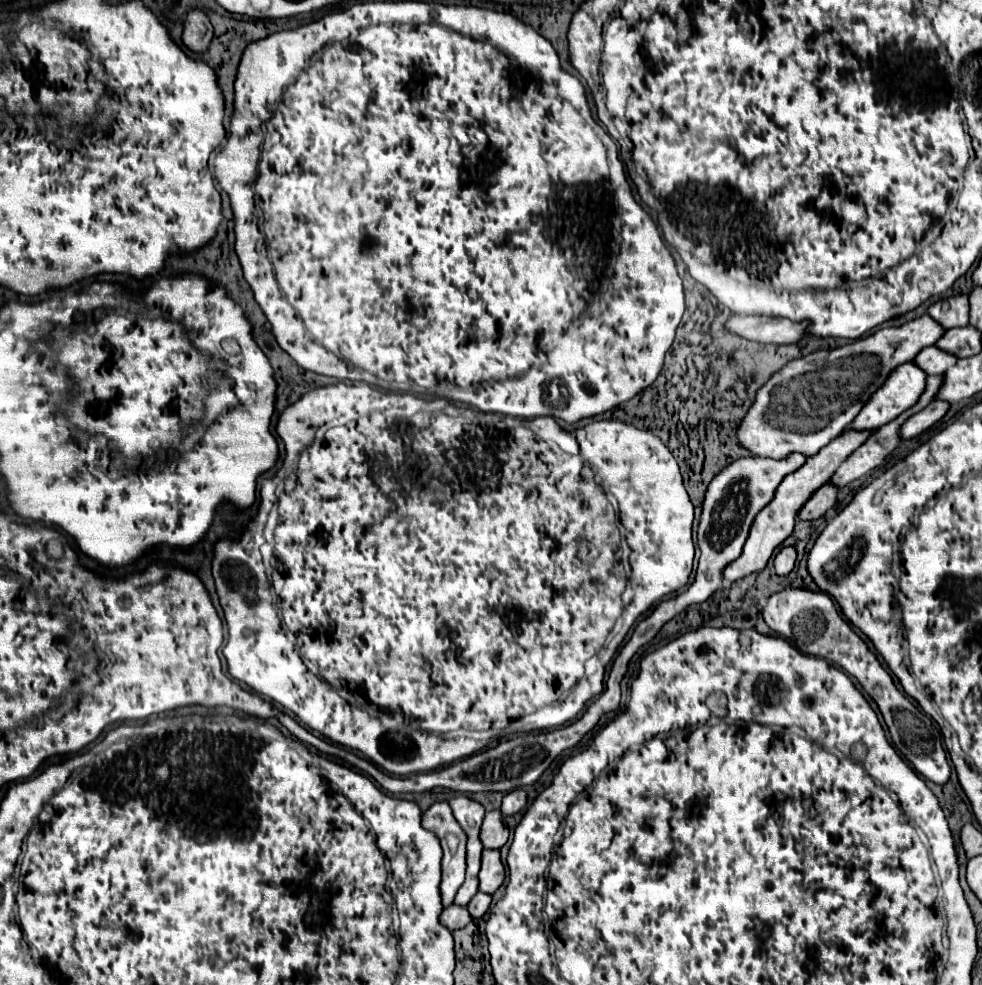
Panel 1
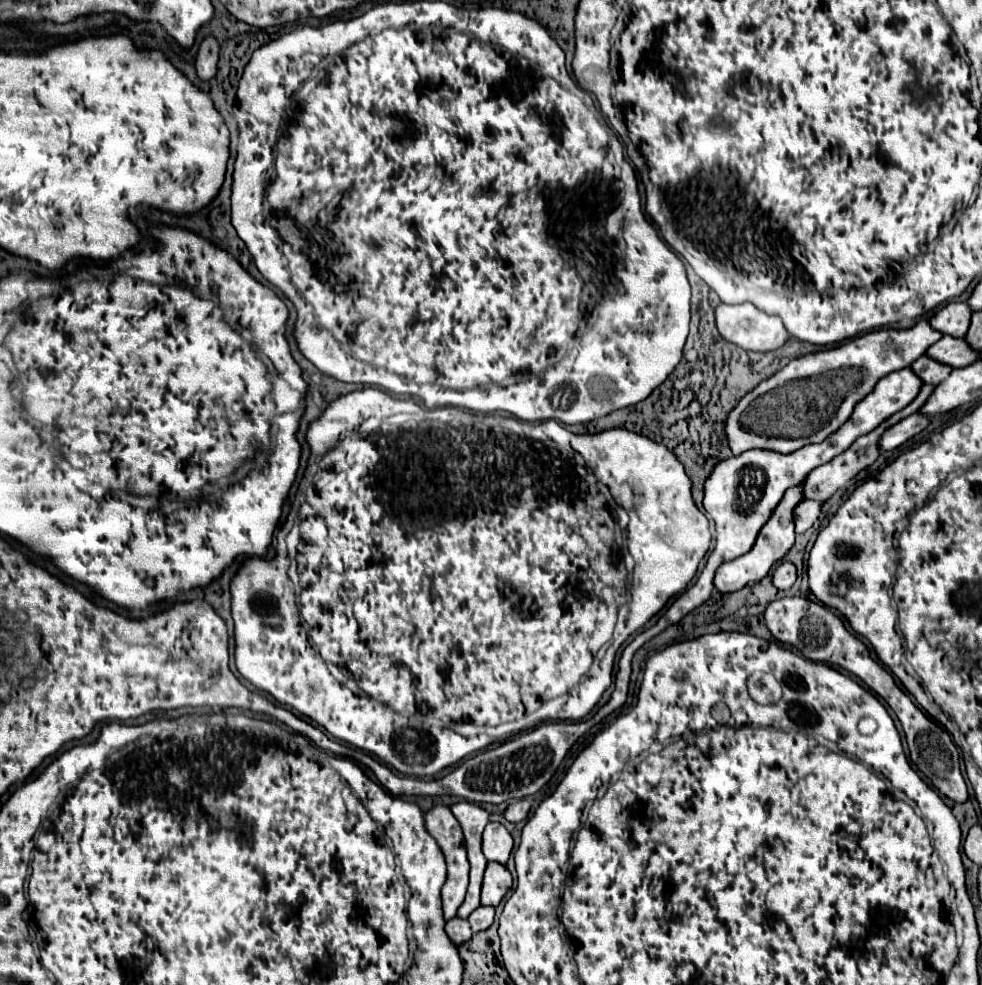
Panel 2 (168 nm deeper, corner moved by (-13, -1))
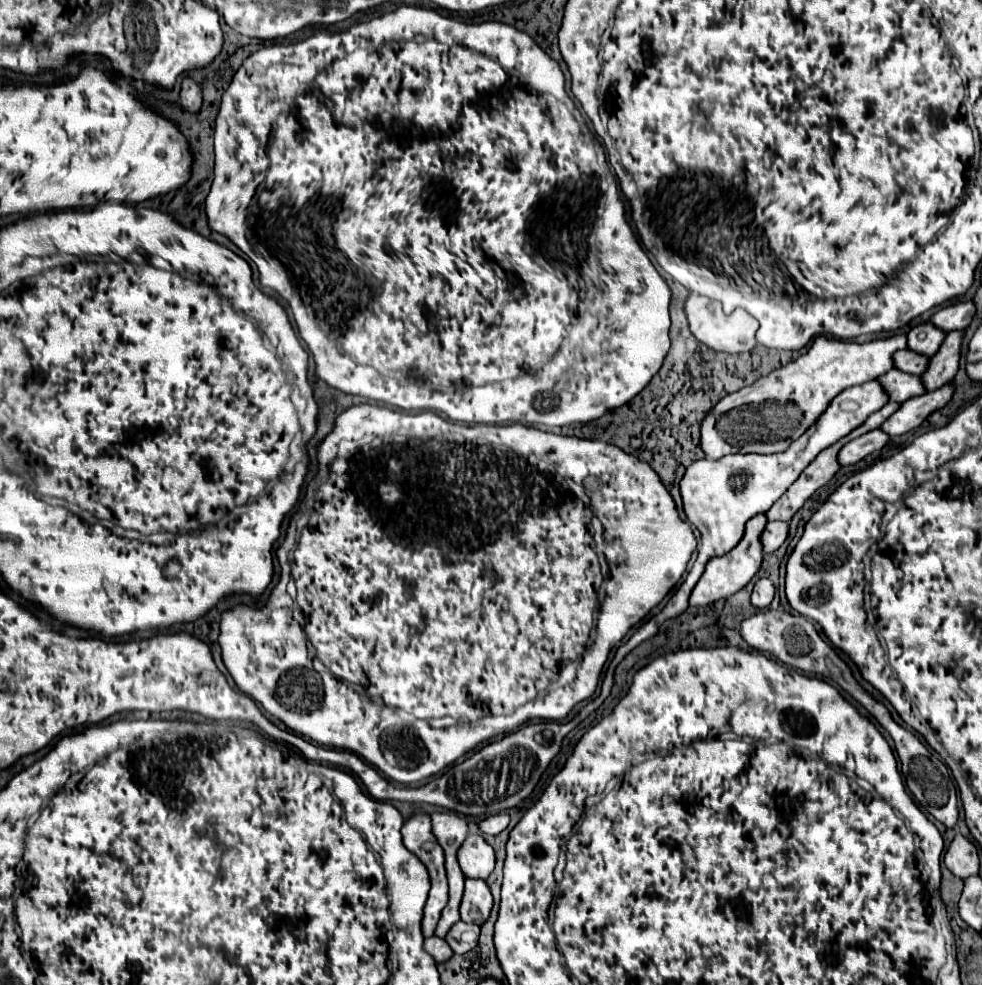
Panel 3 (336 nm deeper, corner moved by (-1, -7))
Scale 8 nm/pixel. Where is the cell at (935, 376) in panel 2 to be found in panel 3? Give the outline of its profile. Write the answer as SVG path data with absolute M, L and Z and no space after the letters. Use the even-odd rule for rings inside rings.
M899 369L887 371L881 377L881 385L887 389L889 401L899 401L899 403L903 403L903 401L907 401L911 397L927 393L927 389L925 389L919 375L911 375L911 373L899 371Z

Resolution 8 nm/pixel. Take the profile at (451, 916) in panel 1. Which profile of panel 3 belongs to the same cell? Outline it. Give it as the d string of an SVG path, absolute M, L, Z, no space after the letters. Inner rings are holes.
M437 935L425 939L425 951L427 951L429 955L433 955L433 959L435 959L437 963L443 963L443 961L447 961L447 959L453 955L453 949L449 947L449 943L447 943L445 939L437 937Z

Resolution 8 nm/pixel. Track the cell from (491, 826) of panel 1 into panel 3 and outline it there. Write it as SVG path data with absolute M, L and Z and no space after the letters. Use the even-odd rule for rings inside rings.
M469 835L463 841L457 859L465 877L471 879L487 879L495 867L495 851L481 835Z

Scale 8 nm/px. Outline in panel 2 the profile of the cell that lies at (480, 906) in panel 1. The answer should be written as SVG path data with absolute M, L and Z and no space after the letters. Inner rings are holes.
M479 907L473 915L469 915L469 925L471 925L471 931L473 933L479 933L479 931L485 931L493 925L493 915L495 915L495 909L491 907Z

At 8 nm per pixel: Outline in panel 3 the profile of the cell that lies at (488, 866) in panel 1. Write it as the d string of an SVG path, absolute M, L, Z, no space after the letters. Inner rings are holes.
M467 879L461 901L461 919L483 925L493 907L493 895L483 879Z

